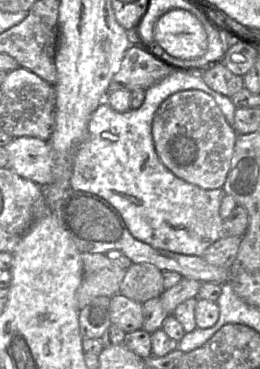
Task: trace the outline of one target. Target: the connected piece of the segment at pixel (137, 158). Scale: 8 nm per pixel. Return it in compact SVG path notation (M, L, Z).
M172 71L165 79L146 90L144 103L139 109L120 113L108 102L102 102L98 106L88 123L88 137L76 150L69 187L76 191L95 194L108 201L122 215L134 238L157 249L202 256L211 244L223 237L224 220L220 216L220 205L226 193L223 188L203 189L173 174L158 157L152 136L152 122L160 104L174 93L185 90L200 90L213 97L227 122L234 128L237 107L231 98L212 90L204 82L201 74Z

